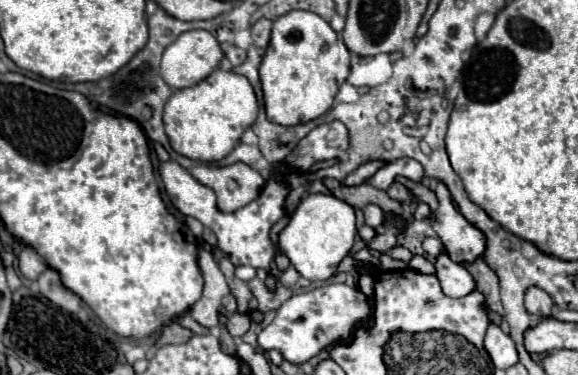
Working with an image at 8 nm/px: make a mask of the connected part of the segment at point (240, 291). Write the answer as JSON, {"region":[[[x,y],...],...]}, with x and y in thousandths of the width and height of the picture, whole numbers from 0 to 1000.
{"region":[[[401,725],[391,731],[391,752],[394,752],[394,763],[398,763],[398,779],[401,779],[401,784],[408,789],[408,800],[412,800],[412,832],[426,832],[426,821],[429,821],[429,789],[433,789],[426,752],[412,747]]]}

